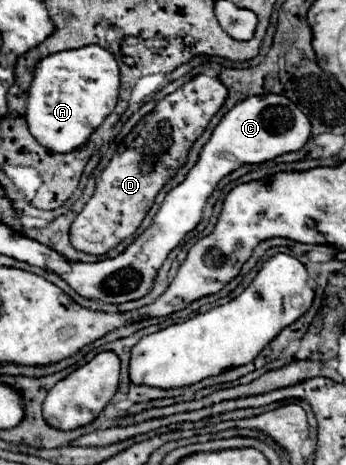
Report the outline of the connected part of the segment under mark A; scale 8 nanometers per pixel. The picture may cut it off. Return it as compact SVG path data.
M100 45L60 51L42 59L34 71L28 93L26 121L32 136L56 153L70 153L82 147L104 117L114 111L120 91L120 70L117 61Z

